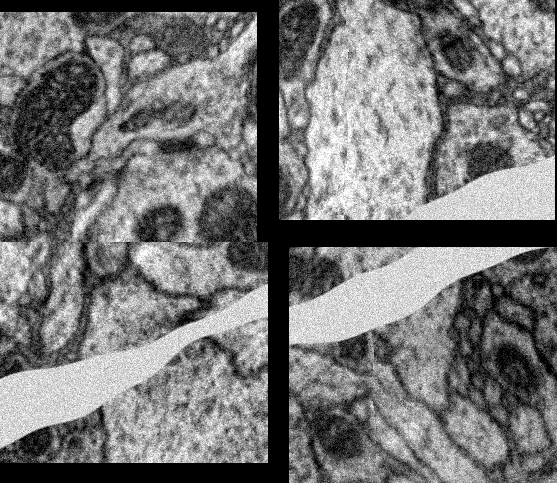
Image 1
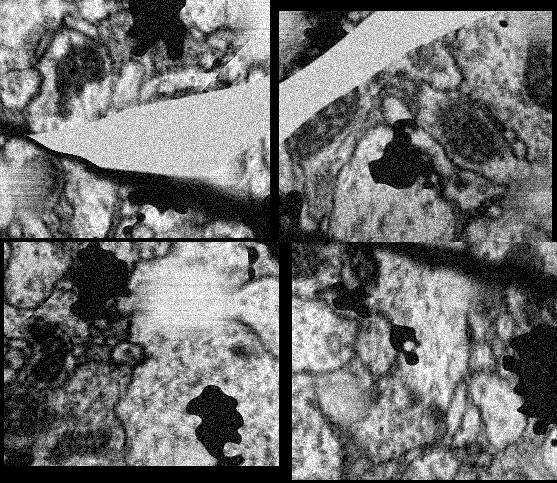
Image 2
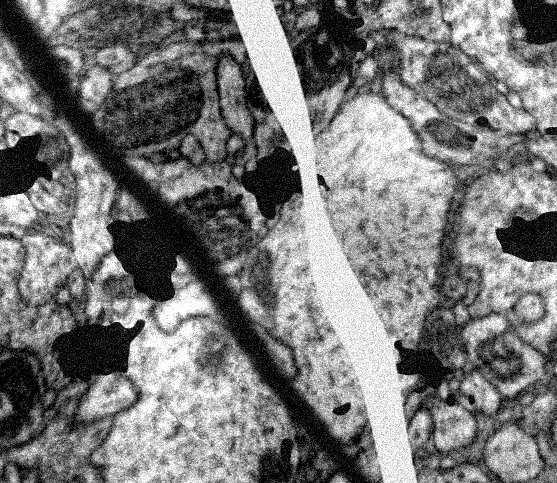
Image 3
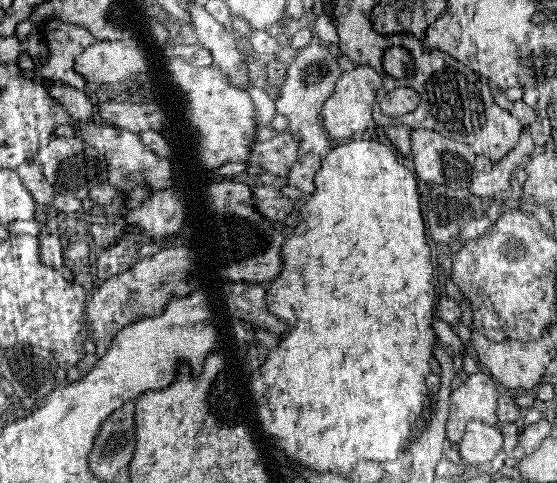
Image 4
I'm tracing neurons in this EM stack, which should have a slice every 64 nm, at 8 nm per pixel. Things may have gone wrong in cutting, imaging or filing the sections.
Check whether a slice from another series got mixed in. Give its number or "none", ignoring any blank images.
none

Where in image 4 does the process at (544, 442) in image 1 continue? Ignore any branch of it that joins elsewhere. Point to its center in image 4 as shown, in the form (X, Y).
(476, 401)

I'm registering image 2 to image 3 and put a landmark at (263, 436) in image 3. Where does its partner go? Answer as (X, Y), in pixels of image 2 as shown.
(301, 470)

